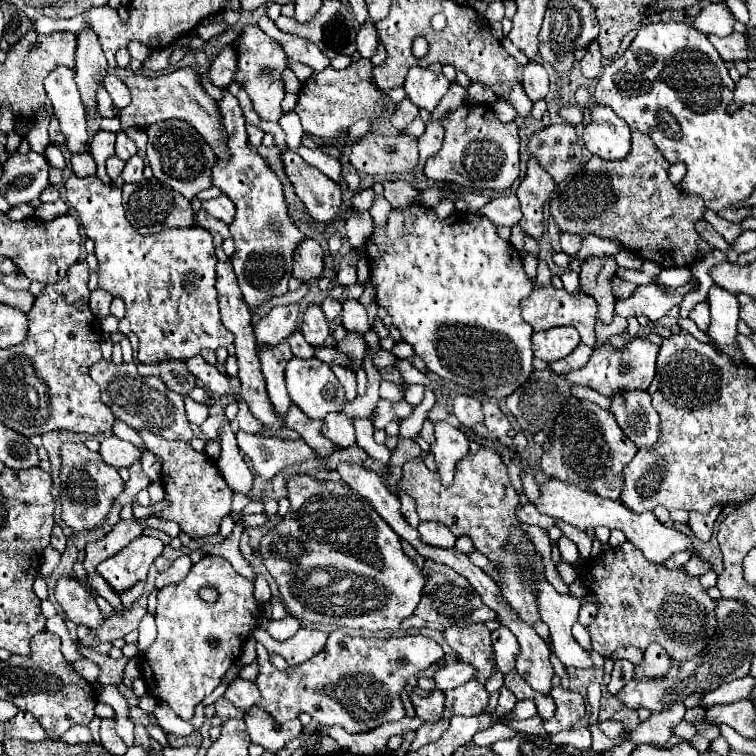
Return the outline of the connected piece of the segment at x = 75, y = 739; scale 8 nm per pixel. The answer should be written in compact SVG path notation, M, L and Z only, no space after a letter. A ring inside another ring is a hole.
M72 726L64 736L64 742L68 744L80 744L80 742L92 742L92 734L88 730L88 726Z

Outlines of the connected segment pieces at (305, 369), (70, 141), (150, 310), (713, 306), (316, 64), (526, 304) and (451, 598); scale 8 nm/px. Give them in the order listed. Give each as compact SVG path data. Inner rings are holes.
M292 356L286 364L286 386L288 386L288 394L292 398L292 402L308 416L314 420L322 420L326 414L330 412L338 412L342 410L344 400L344 390L342 384L336 380L336 376L332 374L330 366L326 362L320 362L318 358L296 358Z
M58 66L44 80L46 96L52 104L54 116L60 122L60 130L66 136L66 146L70 152L82 152L88 144L86 134L86 114L80 102L80 94L74 82L74 72L66 66Z
M70 176L66 180L66 198L72 208L78 212L82 226L86 228L88 238L96 244L96 258L100 266L100 282L98 286L108 290L112 296L120 296L126 302L126 318L132 324L132 332L140 340L138 360L144 364L156 364L166 358L188 360L200 354L204 348L220 348L234 342L234 336L220 324L218 300L216 300L216 264L212 234L206 228L190 226L190 228L174 228L162 230L154 236L138 234L122 208L122 192L120 188L104 186L98 176L80 178Z
M716 284L708 292L712 322L708 328L708 336L714 346L730 356L734 362L744 362L742 352L736 344L736 322L738 322L738 300L728 290L718 288Z
M262 16L258 26L268 34L272 36L274 40L282 42L282 48L284 52L288 52L288 56L294 60L294 62L302 62L306 66L310 66L314 72L320 72L322 68L328 68L330 66L330 60L320 52L320 48L304 38L298 38L298 36L292 36L292 34L284 34L276 28L276 24L268 18L268 16Z
M540 286L530 294L530 298L522 300L522 318L534 328L534 332L548 330L554 326L574 326L580 332L582 342L592 348L596 348L596 336L594 336L596 312L598 312L598 304L592 296L584 292L570 294L564 288L554 288L554 286Z
M426 560L424 568L426 568L426 572L430 572L430 578L426 582L426 590L422 592L422 598L420 598L414 614L402 622L404 630L432 628L432 630L444 632L452 626L468 626L468 624L476 624L476 622L496 620L494 610L490 610L482 602L482 598L478 598L478 594L474 594L474 588L470 586L470 582L466 578L462 578L456 570L452 570L450 566L444 566L444 564L430 562L430 560Z

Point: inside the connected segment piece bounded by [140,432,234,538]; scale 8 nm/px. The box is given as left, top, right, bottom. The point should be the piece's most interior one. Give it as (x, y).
(199, 497)

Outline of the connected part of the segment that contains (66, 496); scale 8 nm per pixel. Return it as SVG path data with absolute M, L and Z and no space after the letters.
M66 442L60 448L60 502L62 502L62 514L60 506L56 506L56 522L62 528L72 528L76 532L82 530L96 530L104 524L114 498L124 490L124 480L120 478L118 470L104 464L98 452L88 450L82 442Z

